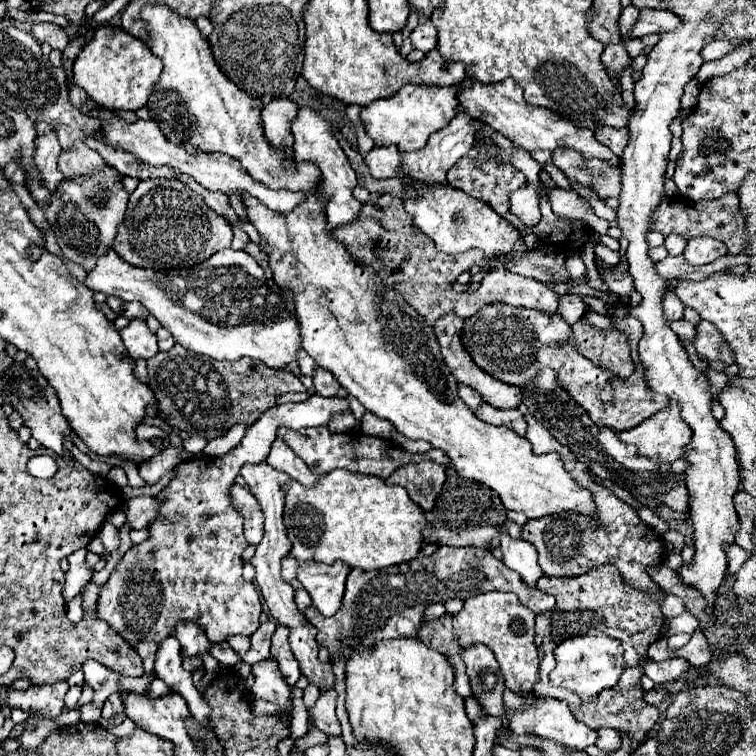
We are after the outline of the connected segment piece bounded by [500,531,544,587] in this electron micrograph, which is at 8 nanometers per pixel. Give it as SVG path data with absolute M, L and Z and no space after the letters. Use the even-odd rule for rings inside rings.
M500 531L500 549L504 565L520 573L526 585L534 587L536 581L544 575L538 565L538 553L528 541L512 539L506 531Z

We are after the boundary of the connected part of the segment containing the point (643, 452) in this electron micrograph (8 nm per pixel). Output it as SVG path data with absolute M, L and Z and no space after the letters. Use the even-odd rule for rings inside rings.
M678 403L670 405L646 419L634 429L616 431L624 443L634 443L640 457L648 457L654 463L672 463L686 453L692 431L680 417Z

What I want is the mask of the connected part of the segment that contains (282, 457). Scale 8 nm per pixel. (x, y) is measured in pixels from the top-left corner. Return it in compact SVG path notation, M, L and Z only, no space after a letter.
M276 439L272 443L272 451L266 463L278 471L288 473L292 479L296 479L304 487L312 487L318 481L318 477L308 469L308 465L282 439Z

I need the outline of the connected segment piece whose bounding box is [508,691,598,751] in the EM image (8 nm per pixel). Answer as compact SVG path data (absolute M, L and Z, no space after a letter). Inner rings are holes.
M532 691L530 693L520 693L520 697L522 697L522 703L526 705L526 709L522 709L522 711L508 709L508 727L514 733L518 733L518 735L534 733L534 735L552 739L552 741L556 741L556 743L560 743L564 747L570 747L572 751L582 751L588 745L596 743L596 737L598 737L596 731L586 727L584 723L576 721L574 715L568 709L568 703L558 701L558 699L550 699L550 697L538 697Z

